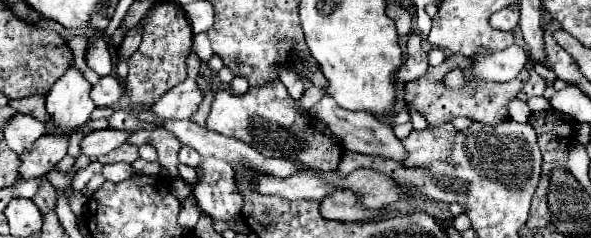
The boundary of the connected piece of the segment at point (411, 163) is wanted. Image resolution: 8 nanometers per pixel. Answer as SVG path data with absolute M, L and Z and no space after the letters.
M453 124L429 126L423 132L411 132L403 146L409 152L409 158L403 162L407 168L425 168L433 162L449 162L449 154L453 148L453 140L457 130Z

